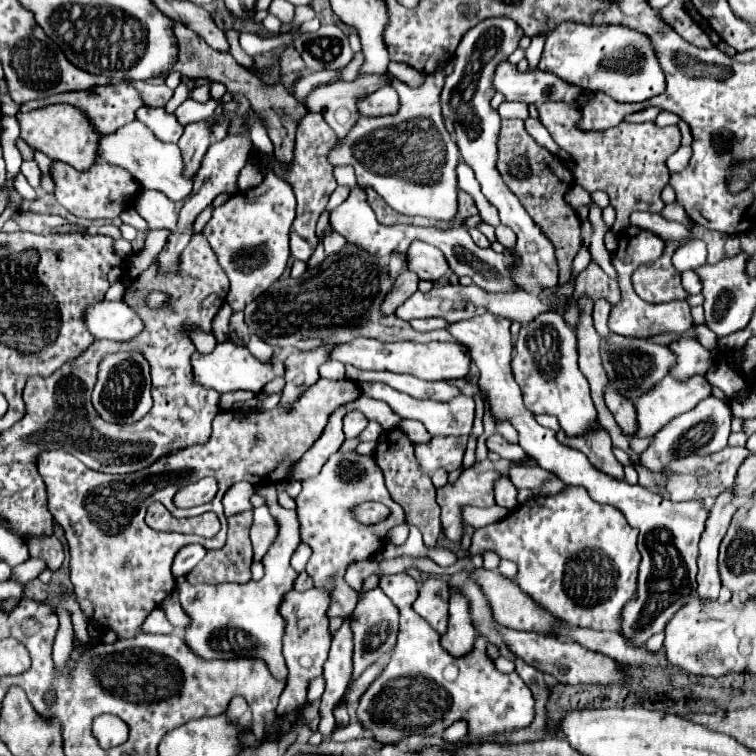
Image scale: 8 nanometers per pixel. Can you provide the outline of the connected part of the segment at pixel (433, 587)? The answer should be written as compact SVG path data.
M426 580L418 592L414 602L414 610L440 634L444 636L448 630L448 584L444 580Z

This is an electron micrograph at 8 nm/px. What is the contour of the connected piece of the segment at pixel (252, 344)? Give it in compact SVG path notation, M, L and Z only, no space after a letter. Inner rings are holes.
M250 336L250 342L248 342L248 350L252 352L252 356L254 358L258 358L260 362L264 360L264 362L270 362L272 358L270 356L274 356L274 348L268 344L264 344L262 340L258 340L256 336Z

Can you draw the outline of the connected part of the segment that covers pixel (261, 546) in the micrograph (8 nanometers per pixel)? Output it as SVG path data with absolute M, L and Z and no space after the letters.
M266 506L254 510L254 522L252 522L252 548L254 548L254 560L262 560L268 552L270 544L274 542L278 533L276 518L268 512Z

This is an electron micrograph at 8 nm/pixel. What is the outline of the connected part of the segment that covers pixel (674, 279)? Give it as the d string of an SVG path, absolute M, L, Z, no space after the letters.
M688 238L664 240L664 242L664 254L654 262L638 266L638 270L632 276L636 294L646 302L670 302L670 300L688 298L688 292L680 282L680 276L672 264L672 258L666 258L666 254L674 254L680 246L684 246Z

